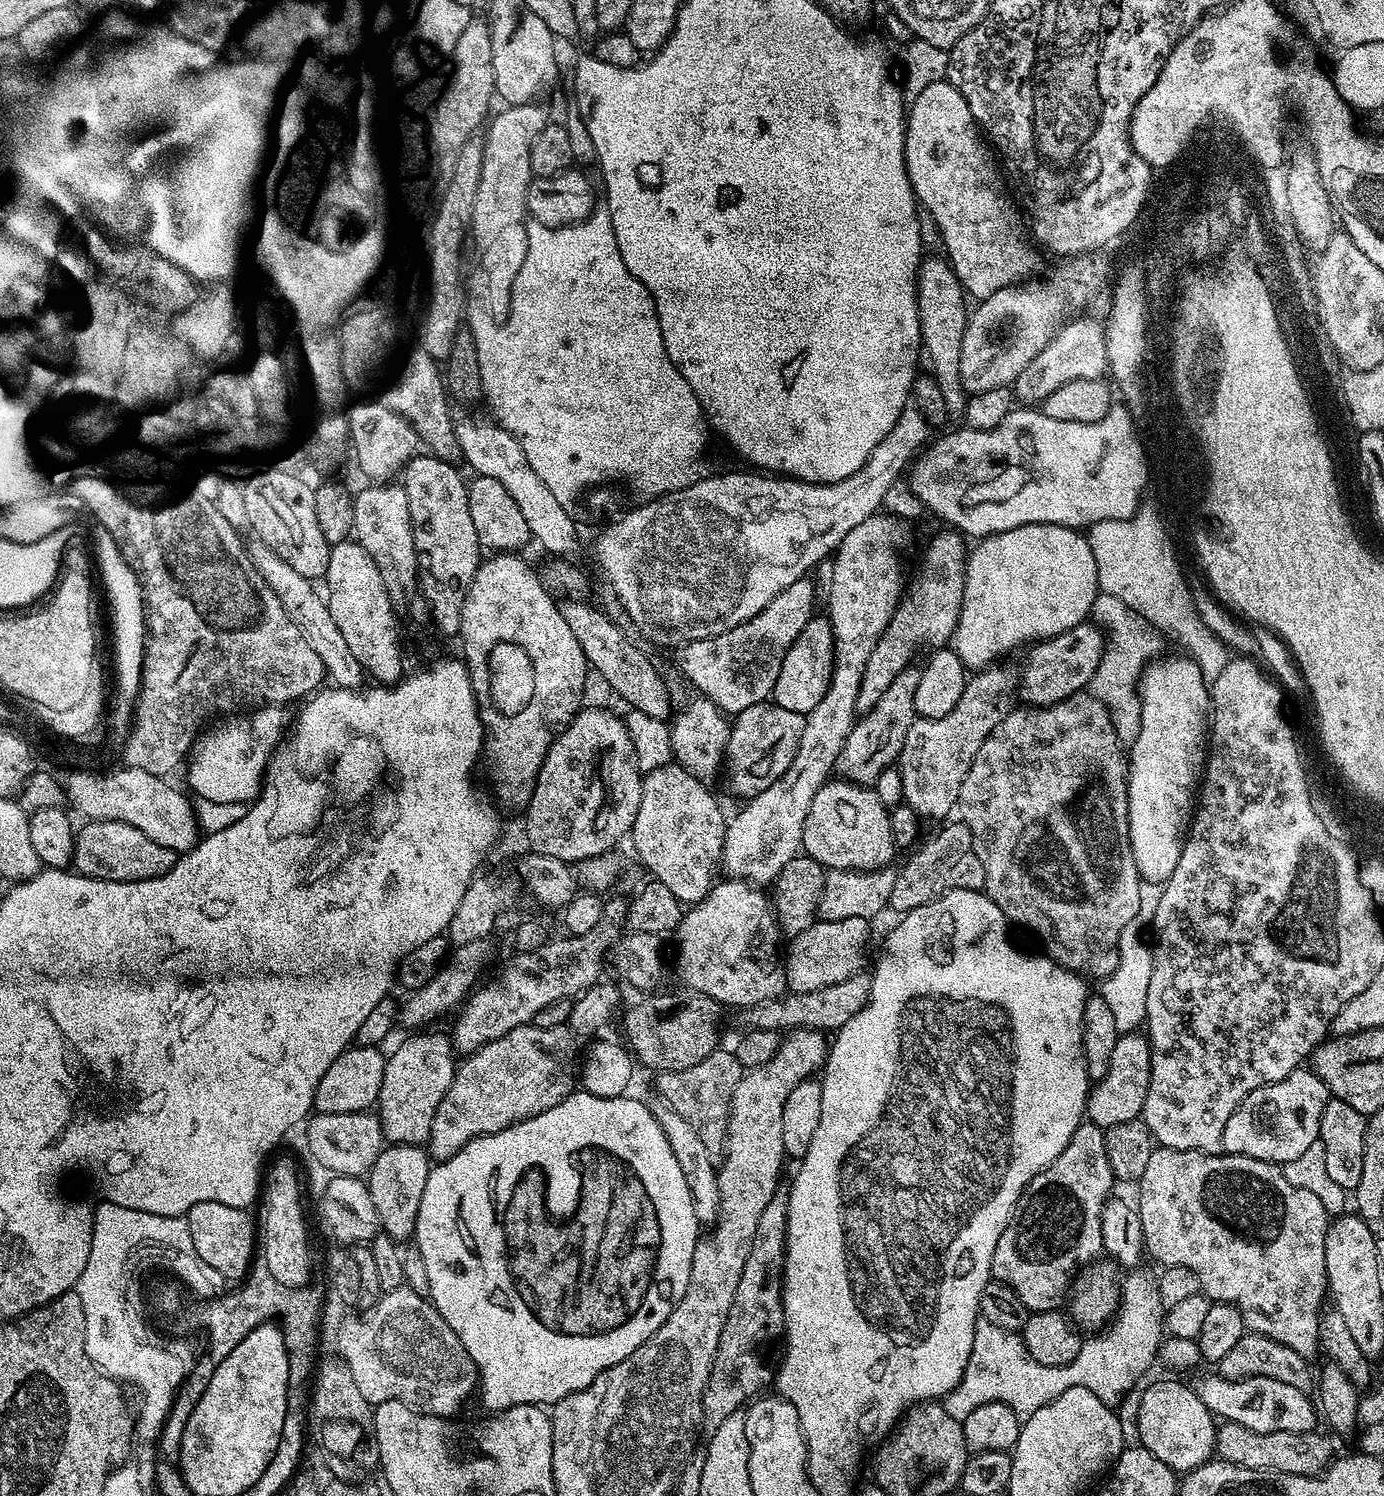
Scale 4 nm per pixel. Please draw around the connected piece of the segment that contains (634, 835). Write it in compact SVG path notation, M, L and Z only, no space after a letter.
M675 762L647 773L643 781L642 802L638 806L638 818L634 820L630 841L632 840L636 847L641 862L652 871L651 879L667 886L670 894L674 894L674 898L678 898L681 905L697 904L712 891L713 883L717 879L716 868L718 872L721 867L720 855L724 849L726 815L724 816L720 809L715 794L708 789L711 787L705 781L694 778L694 774L690 774Z

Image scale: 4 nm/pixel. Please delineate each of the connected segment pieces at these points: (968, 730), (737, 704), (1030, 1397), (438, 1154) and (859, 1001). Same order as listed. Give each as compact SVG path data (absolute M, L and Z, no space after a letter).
M989 666L983 670L977 671L975 675L973 675L976 677L974 677L973 680L971 677L971 679L969 679L967 683L965 683L964 689L962 690L962 698L958 702L958 706L954 706L954 710L950 710L950 714L946 714L946 718L938 718L937 720L922 720L922 719L917 718L916 721L913 722L913 724L910 726L910 730L906 734L906 742L904 743L904 748L900 752L898 767L899 767L900 773L902 774L902 782L904 783L904 804L912 808L918 817L925 818L925 816L929 816L929 818L932 820L941 819L940 821L943 821L945 818L948 818L948 817L943 818L943 816L948 816L951 814L951 812L953 815L954 809L957 807L957 805L959 805L959 802L960 802L960 791L962 790L962 782L966 782L966 774L968 773L968 771L970 770L970 766L974 762L974 754L978 754L978 750L982 750L982 742L986 742L986 738L989 736L989 734L992 733L992 731L994 730L994 726L998 726L998 722L1002 722L1005 718L1007 718L1008 713L1012 711L1014 707L1014 701L1012 701L1012 696L1014 700L1014 693L1017 691L1017 688L1018 688L1018 676L1015 671L1011 672L1011 670L1008 668L1000 668L1000 667L1001 666Z
M805 578L794 582L770 606L766 606L754 618L734 626L734 630L726 630L726 634L718 634L714 638L695 640L679 649L680 672L693 684L699 695L705 696L714 706L718 706L725 714L735 714L747 710L749 706L758 706L771 697L774 682L778 682L778 670L782 670L782 658L786 658L786 650L794 646L794 638L802 634L806 622L814 618L812 607L816 604L816 588L811 584L811 579Z
M1132 1270L1123 1277L1120 1289L1120 1308L1114 1319L1107 1325L1106 1330L1099 1334L1089 1335L1092 1337L1084 1340L1082 1350L1078 1350L1078 1358L1074 1358L1074 1362L1066 1366L1042 1366L1042 1362L1038 1362L1038 1358L1034 1358L1034 1354L1030 1354L1030 1350L1025 1346L1023 1335L1007 1332L994 1326L988 1320L981 1319L974 1330L974 1346L970 1350L970 1362L966 1362L966 1370L958 1386L954 1386L954 1390L950 1390L947 1396L943 1397L942 1403L946 1414L962 1422L966 1414L970 1414L970 1410L974 1410L979 1404L1002 1402L1013 1408L1017 1416L1027 1418L1032 1412L1046 1406L1051 1400L1058 1398L1060 1394L1066 1393L1066 1390L1074 1386L1082 1386L1098 1394L1098 1398L1102 1398L1104 1404L1118 1405L1128 1391L1141 1383L1139 1380L1147 1374L1148 1367L1154 1362L1157 1363L1161 1345L1166 1339L1164 1327L1166 1310L1158 1298L1156 1280L1142 1271Z
M530 1023L502 1034L502 1038L494 1038L494 1042L486 1042L486 1046L482 1046L477 1052L467 1053L459 1061L450 1082L450 1090L446 1090L446 1098L438 1102L438 1110L434 1114L434 1122L430 1125L426 1141L429 1157L436 1162L454 1158L454 1154L458 1154L458 1150L462 1150L462 1146L470 1141L509 1128L519 1120L542 1114L542 1110L550 1110L550 1106L558 1106L558 1102L571 1096L578 1084L576 1043L576 1033L567 1026L540 1028Z
M867 971L854 974L842 982L834 982L834 986L826 986L813 992L794 992L777 996L775 1000L764 1000L756 1004L747 1013L748 1024L753 1028L766 1030L791 1030L793 1028L814 1028L817 1030L839 1030L866 1006L870 999L872 978Z

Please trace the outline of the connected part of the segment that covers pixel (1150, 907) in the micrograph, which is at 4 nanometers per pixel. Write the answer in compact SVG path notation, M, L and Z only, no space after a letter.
M1156 882L1141 883L1138 894L1138 914L1122 930L1120 935L1120 957L1114 974L1110 974L1099 985L1098 995L1110 1006L1114 1017L1114 1026L1118 1026L1121 1034L1143 1029L1146 1024L1146 990L1150 986L1150 970L1152 969L1152 950L1149 941L1144 941L1144 932L1151 929L1154 914L1158 914L1158 902L1162 902L1162 887Z

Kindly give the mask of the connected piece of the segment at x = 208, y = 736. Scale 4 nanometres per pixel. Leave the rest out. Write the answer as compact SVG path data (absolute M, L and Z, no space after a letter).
M265 706L249 711L247 714L229 715L216 722L221 722L221 724L213 723L207 730L201 731L195 744L192 745L191 753L186 761L188 784L197 792L195 795L201 800L219 804L248 804L255 800L260 795L264 774L268 770L268 762L272 759L272 753L280 747L285 739L286 729L290 724L288 712L289 709L284 706Z

